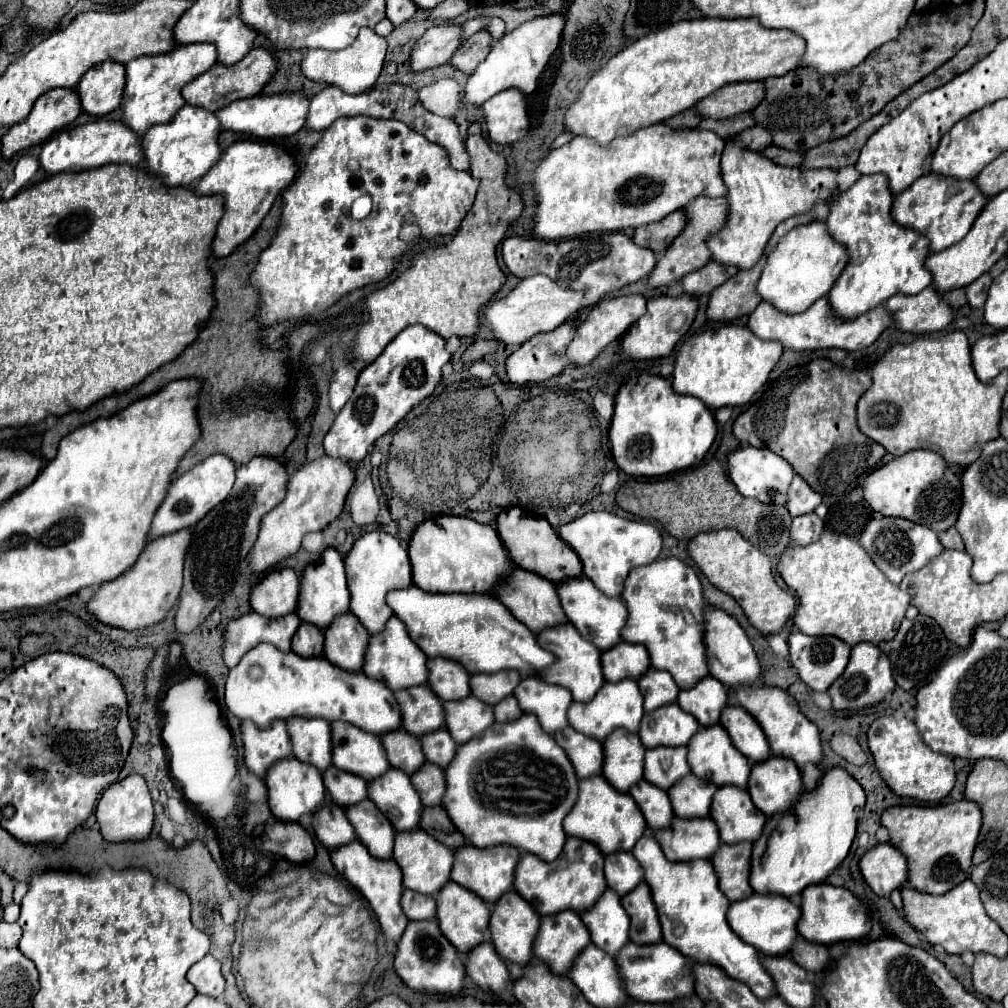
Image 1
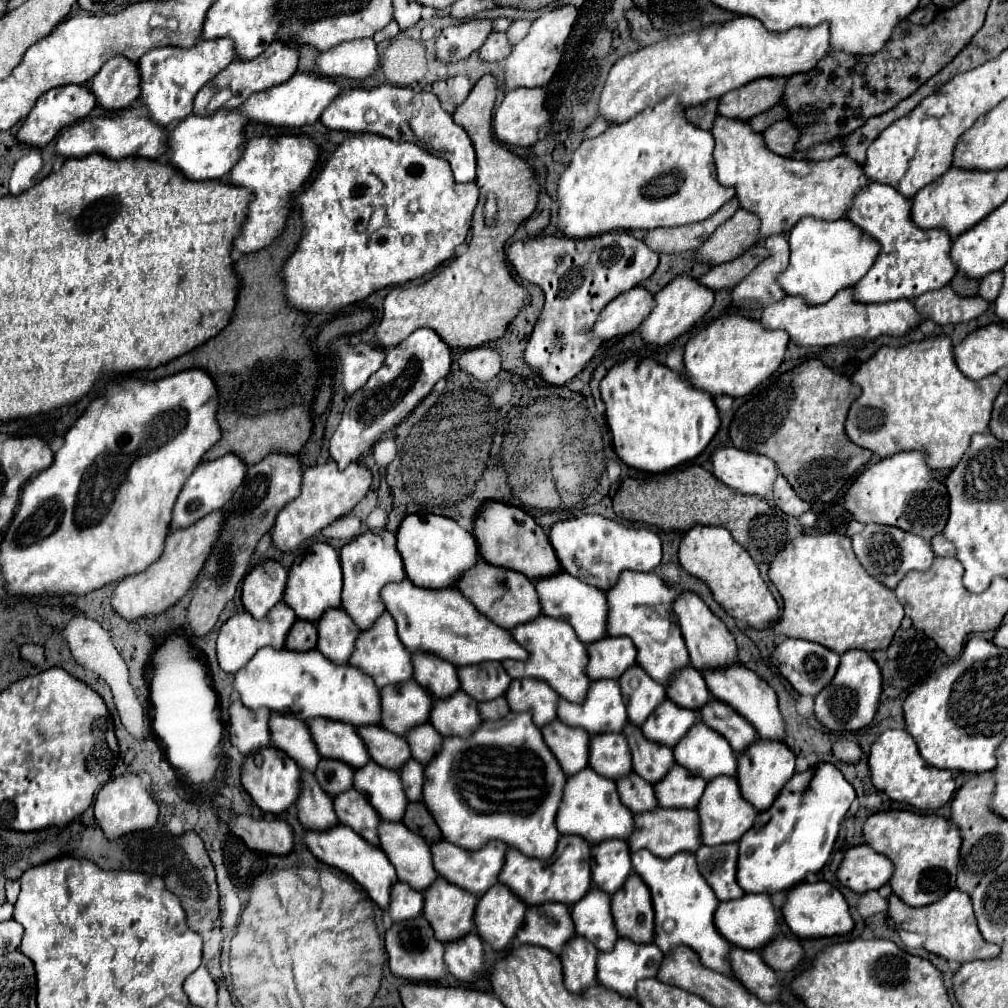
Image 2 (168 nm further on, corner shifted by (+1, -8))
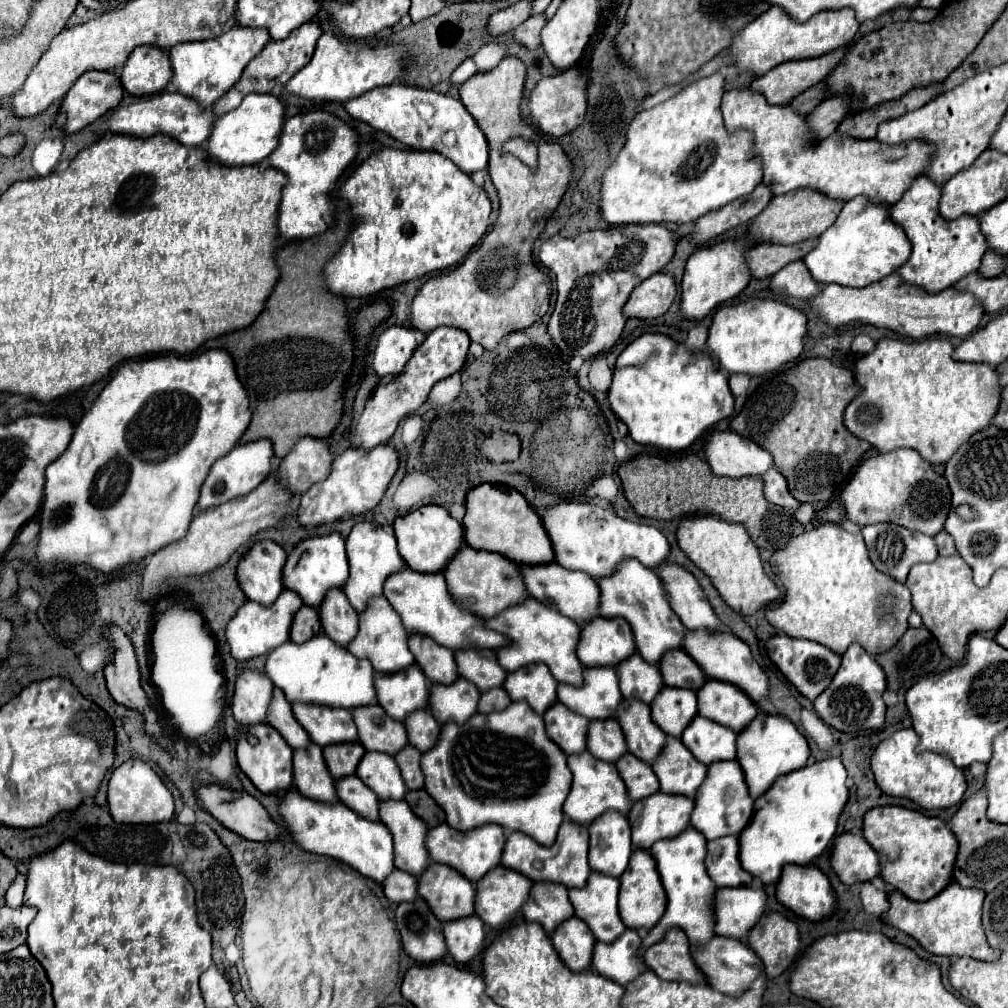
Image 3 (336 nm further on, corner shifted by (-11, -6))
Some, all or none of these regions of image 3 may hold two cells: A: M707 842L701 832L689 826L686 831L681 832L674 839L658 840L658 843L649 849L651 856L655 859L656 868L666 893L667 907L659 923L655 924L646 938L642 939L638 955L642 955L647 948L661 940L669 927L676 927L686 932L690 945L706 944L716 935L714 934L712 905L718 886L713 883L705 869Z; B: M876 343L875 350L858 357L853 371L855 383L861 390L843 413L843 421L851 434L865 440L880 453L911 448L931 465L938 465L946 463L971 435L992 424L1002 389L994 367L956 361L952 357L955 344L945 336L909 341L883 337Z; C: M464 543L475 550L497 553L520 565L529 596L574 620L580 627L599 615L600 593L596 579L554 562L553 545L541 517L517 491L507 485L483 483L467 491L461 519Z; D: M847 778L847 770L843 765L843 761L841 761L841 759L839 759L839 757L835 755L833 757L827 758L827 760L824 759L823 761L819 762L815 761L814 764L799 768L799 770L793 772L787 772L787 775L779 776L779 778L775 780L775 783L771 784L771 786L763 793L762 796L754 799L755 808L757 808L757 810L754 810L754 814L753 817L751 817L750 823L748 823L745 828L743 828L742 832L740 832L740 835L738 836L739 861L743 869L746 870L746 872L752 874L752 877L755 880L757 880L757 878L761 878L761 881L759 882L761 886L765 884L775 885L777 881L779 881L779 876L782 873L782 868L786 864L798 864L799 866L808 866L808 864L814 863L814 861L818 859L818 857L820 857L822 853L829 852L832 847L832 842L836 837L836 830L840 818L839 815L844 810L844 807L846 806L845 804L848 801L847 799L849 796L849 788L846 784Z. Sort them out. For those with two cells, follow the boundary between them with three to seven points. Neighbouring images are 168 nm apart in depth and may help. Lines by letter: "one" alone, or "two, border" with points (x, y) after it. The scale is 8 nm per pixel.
A: one
B: one
C: two, border (553, 562), (536, 564), (520, 565)
D: one

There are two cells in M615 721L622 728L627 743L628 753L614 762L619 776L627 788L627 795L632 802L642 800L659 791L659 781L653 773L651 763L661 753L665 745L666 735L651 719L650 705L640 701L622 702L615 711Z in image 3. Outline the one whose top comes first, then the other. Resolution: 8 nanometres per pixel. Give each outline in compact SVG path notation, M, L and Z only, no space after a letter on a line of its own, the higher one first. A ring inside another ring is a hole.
M640 701L622 702L614 719L622 728L628 753L651 765L661 753L666 735L651 719L650 705Z
M627 753L614 762L619 776L627 788L627 795L632 802L642 800L659 791L659 781L650 764L639 760L637 756Z

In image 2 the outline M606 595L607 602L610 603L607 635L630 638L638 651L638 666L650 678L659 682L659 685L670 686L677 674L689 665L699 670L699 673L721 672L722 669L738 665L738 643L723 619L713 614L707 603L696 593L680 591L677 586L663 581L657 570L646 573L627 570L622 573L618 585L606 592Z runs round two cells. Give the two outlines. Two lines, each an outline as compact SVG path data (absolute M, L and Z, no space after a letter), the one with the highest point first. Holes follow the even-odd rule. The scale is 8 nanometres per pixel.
M627 570L622 573L618 585L606 592L606 595L610 603L607 635L630 638L638 651L638 666L659 685L668 687L673 684L677 674L691 665L674 611L674 603L681 597L682 591L663 581L657 570L646 573Z
M682 591L681 597L674 603L674 611L690 655L691 666L699 670L699 673L721 672L722 669L738 665L739 650L734 634L729 631L722 618L711 612L702 598L696 593Z

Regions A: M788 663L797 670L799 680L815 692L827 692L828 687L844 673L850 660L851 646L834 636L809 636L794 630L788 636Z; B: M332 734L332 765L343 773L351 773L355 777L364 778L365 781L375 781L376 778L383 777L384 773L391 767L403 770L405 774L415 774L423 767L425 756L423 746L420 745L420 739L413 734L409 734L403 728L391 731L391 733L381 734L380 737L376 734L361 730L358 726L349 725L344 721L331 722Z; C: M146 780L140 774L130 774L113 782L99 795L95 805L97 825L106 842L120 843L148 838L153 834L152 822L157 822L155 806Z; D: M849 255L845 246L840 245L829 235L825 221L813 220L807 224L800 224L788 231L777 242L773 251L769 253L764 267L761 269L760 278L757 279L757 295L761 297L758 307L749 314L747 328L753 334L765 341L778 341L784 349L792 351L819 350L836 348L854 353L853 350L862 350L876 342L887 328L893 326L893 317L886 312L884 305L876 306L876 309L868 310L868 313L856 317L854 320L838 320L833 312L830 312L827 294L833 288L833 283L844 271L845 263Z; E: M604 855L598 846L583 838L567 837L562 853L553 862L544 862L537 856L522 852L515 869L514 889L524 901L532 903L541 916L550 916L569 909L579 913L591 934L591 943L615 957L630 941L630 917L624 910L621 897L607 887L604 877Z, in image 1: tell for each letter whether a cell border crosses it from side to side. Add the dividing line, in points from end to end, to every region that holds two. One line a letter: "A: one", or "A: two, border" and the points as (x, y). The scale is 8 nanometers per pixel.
A: one
B: two, border (379, 737), (386, 759), (391, 766)
C: one
D: two, border (826, 296), (822, 295), (805, 310), (797, 313), (781, 312), (767, 301), (761, 301)
E: two, border (608, 888), (589, 908), (579, 913)

